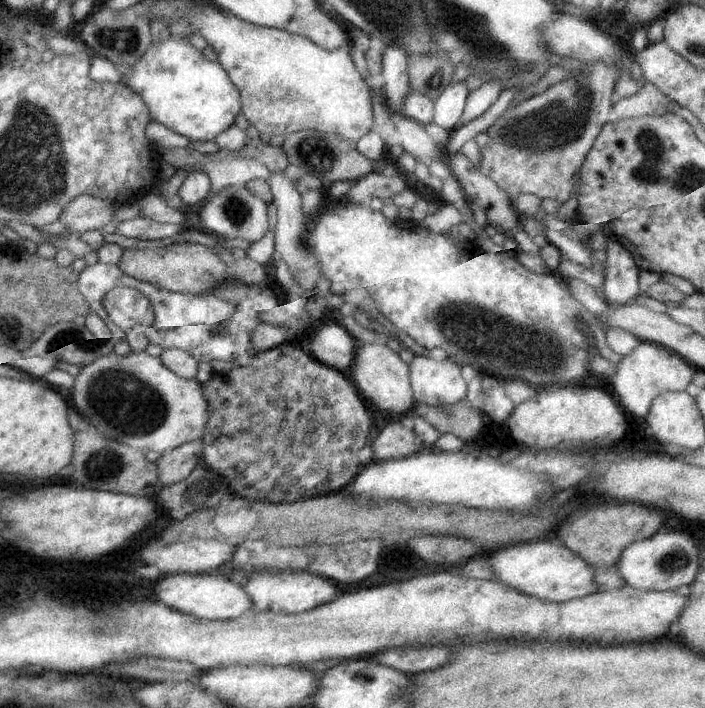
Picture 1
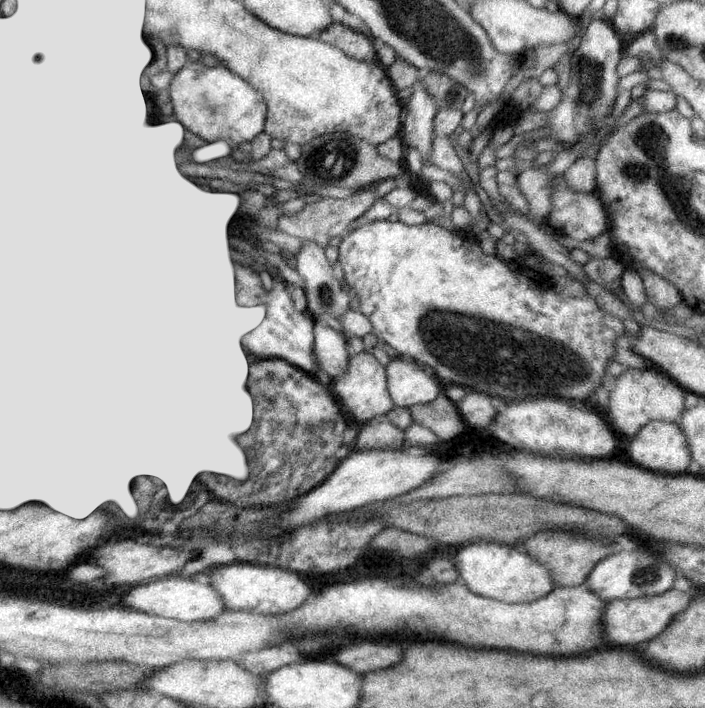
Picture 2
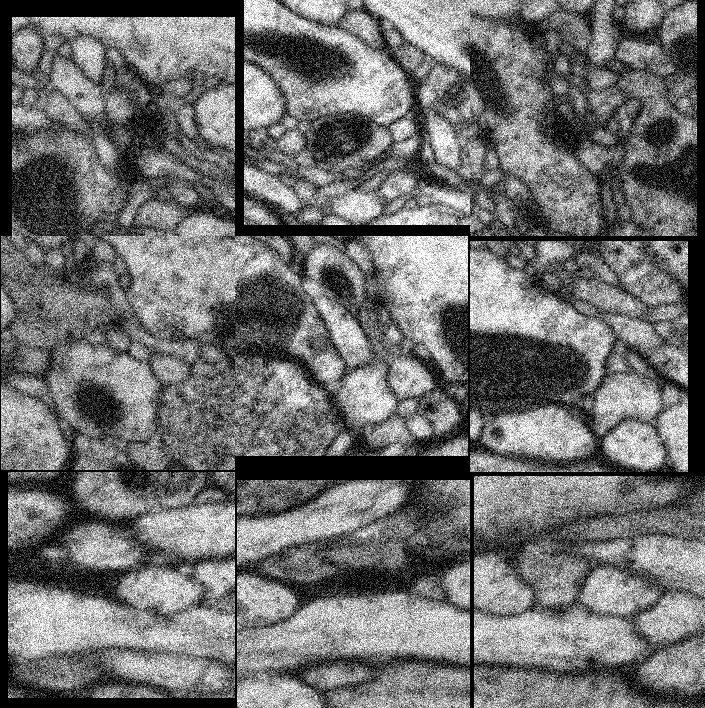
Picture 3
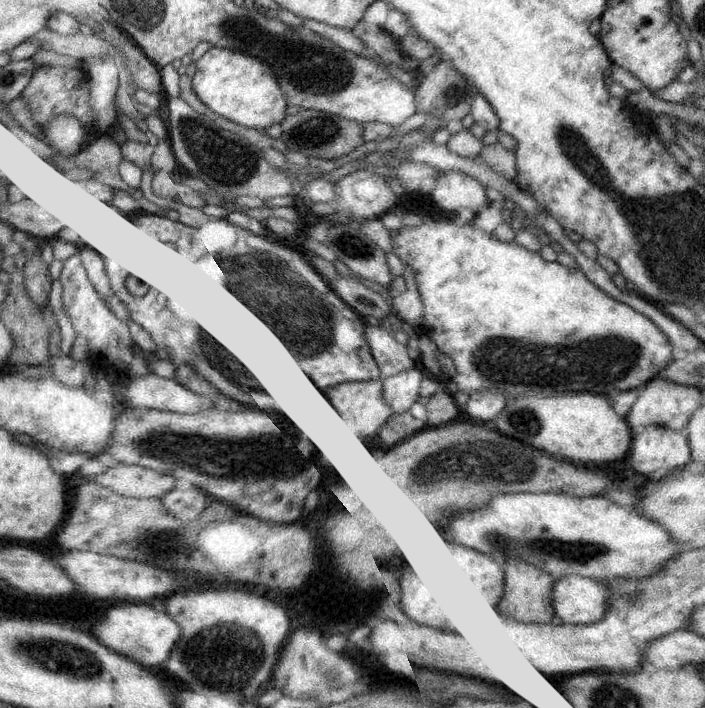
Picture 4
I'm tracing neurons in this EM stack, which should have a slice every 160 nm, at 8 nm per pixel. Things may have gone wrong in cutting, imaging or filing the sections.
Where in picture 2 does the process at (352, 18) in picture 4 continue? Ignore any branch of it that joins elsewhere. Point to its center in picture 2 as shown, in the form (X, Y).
(298, 11)

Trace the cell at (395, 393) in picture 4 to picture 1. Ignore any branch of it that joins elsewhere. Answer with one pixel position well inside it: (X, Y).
(439, 382)

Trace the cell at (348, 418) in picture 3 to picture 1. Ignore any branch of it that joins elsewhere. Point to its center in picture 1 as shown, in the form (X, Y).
(382, 376)

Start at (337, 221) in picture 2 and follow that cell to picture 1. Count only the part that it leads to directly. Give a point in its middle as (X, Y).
(373, 186)

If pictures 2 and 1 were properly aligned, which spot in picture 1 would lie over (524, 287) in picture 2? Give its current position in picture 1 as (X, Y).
(550, 282)

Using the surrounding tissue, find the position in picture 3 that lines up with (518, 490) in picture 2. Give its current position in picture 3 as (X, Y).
(523, 497)

